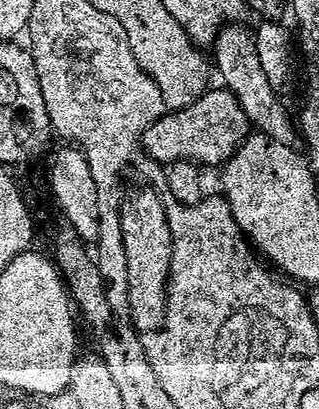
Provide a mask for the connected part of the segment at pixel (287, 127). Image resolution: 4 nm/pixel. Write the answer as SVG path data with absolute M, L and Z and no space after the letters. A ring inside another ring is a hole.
M228 25L222 30L213 44L213 52L215 51L215 63L213 59L213 67L219 70L219 75L223 78L222 86L237 97L239 104L247 114L248 123L254 125L262 134L267 135L271 139L276 139L282 143L294 144L295 133L297 137L297 123L291 120L291 115L287 112L285 104L279 100L280 92L269 81L269 77L265 77L265 69L261 69L261 57L257 57L257 49L255 48L255 37L250 30L246 31L243 25Z

